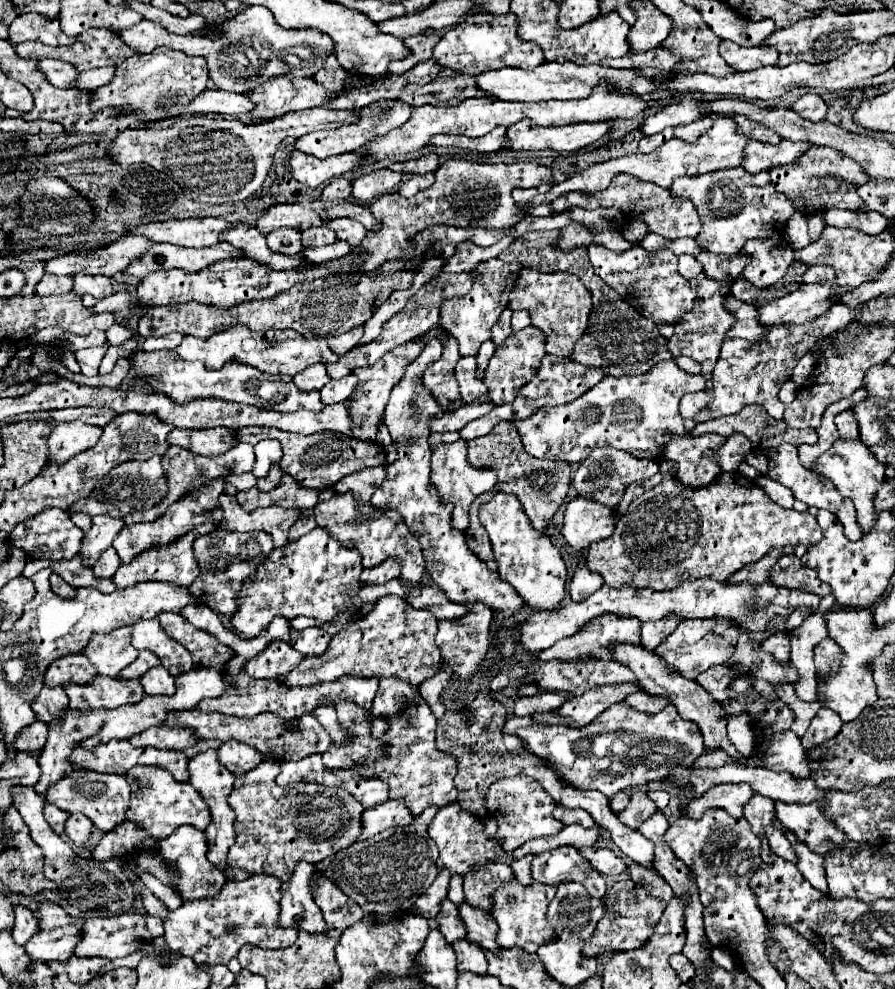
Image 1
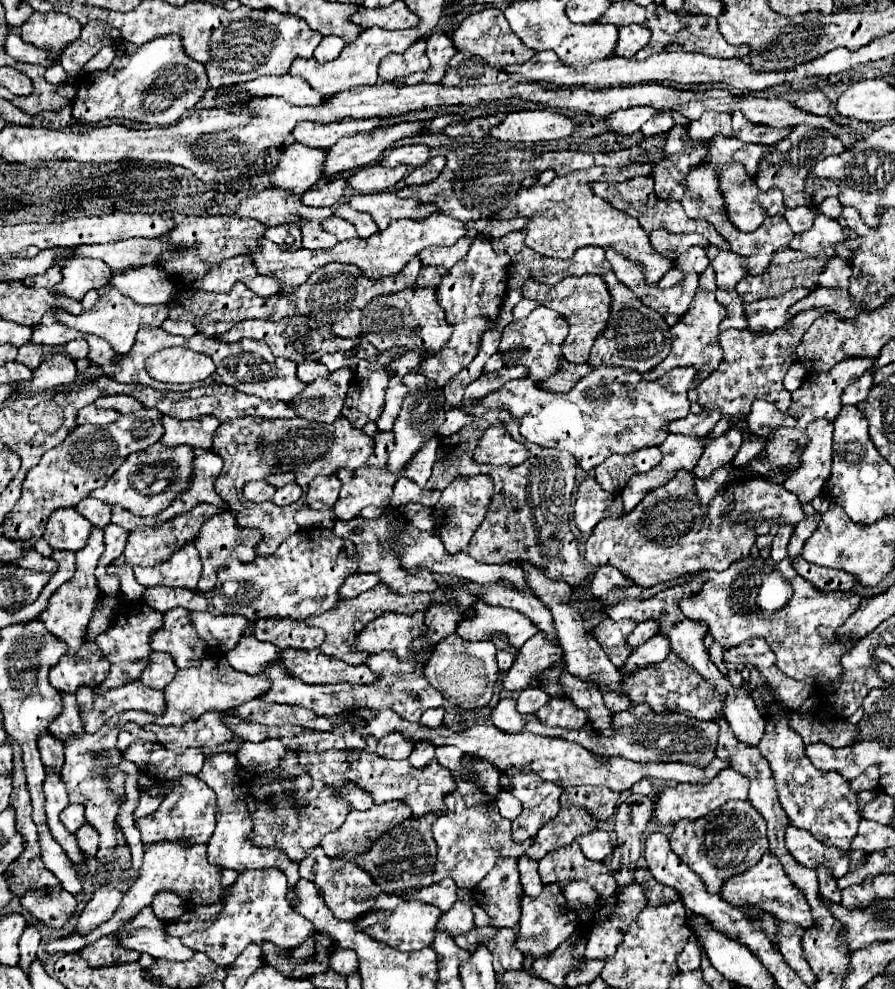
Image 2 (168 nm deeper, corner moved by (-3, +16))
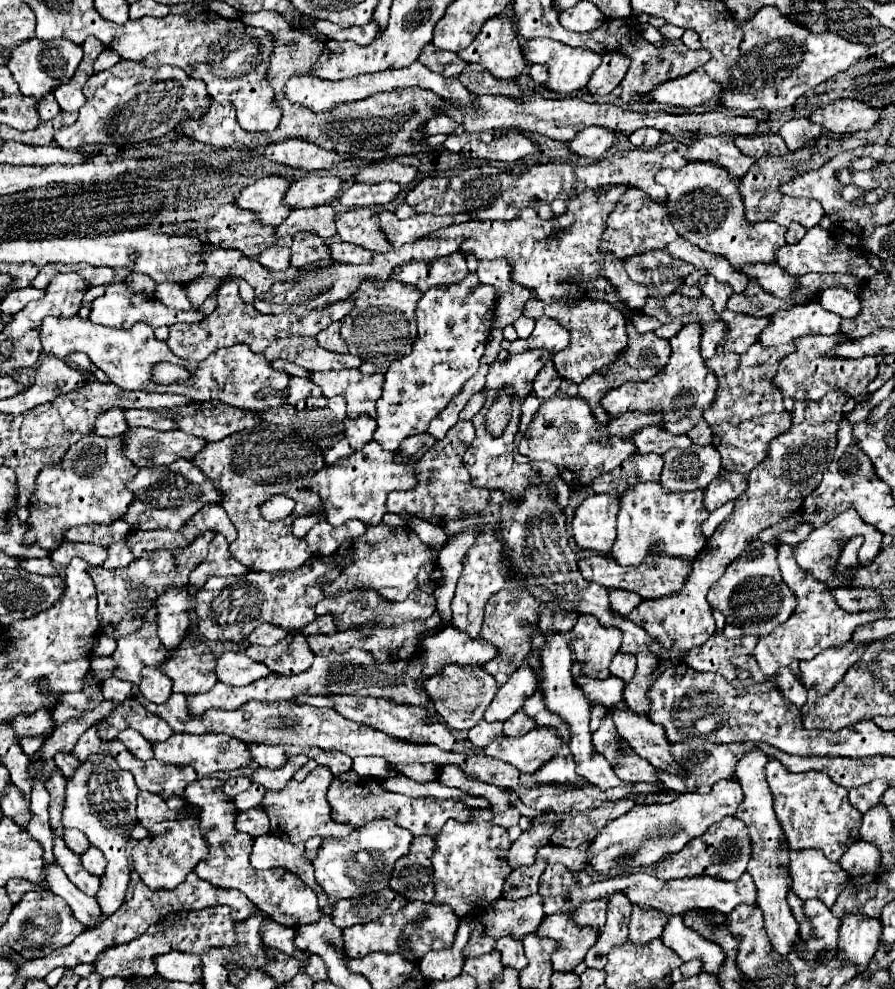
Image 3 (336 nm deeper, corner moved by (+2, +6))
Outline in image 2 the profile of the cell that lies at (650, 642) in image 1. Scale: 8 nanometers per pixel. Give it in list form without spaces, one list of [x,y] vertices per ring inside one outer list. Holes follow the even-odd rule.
[[[649,620],[649,622],[639,622],[637,624],[637,628],[627,636],[627,644],[631,646],[631,648],[637,648],[637,646],[641,646],[641,644],[645,644],[651,636],[655,636],[657,634],[657,626],[653,624],[653,620]]]

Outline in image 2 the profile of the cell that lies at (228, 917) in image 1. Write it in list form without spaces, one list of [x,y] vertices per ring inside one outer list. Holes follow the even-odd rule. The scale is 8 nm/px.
[[[275,868],[261,870],[261,872],[243,872],[239,874],[237,884],[229,888],[229,896],[221,898],[225,902],[225,912],[221,912],[221,920],[213,922],[211,928],[205,932],[193,932],[181,942],[193,950],[205,952],[217,966],[231,966],[231,962],[249,946],[263,942],[273,942],[281,950],[291,950],[303,944],[303,940],[313,932],[313,924],[305,920],[299,912],[291,908],[285,898],[287,880],[285,874],[277,872]]]

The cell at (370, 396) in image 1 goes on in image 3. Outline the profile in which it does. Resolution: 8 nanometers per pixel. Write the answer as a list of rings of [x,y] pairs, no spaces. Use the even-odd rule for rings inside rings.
[[[360,414],[360,418],[344,420],[344,436],[354,450],[360,450],[366,442],[370,442],[374,430],[376,430],[376,420],[370,414]]]

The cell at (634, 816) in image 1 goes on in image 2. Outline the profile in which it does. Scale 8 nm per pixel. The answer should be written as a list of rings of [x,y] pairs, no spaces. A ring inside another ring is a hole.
[[[627,794],[627,798],[617,808],[617,844],[611,858],[611,872],[619,888],[633,884],[633,872],[637,870],[637,860],[641,856],[641,838],[649,824],[651,808],[653,800],[639,794]]]

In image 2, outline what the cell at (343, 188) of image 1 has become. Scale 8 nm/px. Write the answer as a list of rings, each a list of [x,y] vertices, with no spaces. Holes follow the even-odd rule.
[[[333,178],[331,182],[315,184],[309,192],[305,192],[305,196],[301,196],[301,202],[305,206],[329,206],[331,208],[339,202],[345,190],[347,190],[347,180]]]

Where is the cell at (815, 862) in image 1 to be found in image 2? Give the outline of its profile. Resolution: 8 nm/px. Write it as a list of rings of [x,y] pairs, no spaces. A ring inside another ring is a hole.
[[[817,868],[817,876],[819,876],[819,896],[829,900],[829,902],[839,904],[841,902],[841,892],[839,892],[833,876],[829,876],[829,872],[825,872],[825,868]]]

